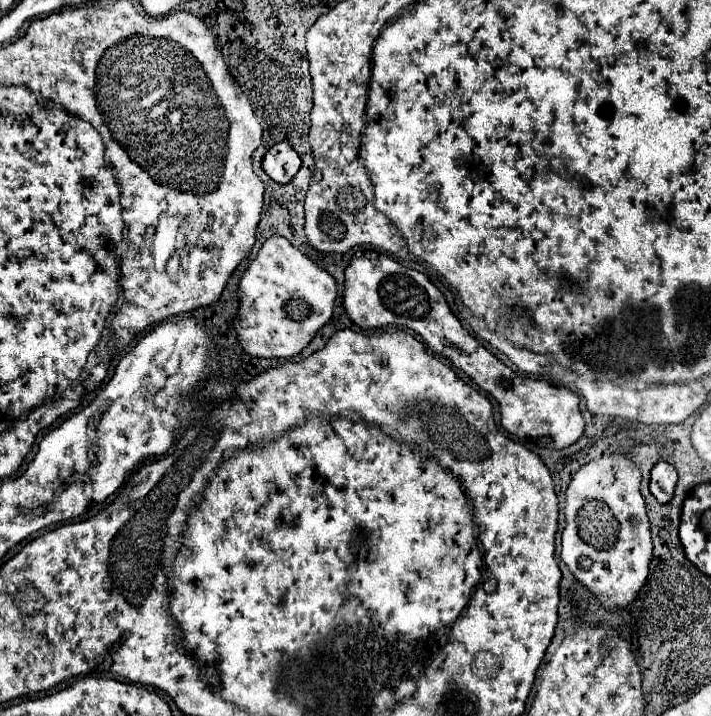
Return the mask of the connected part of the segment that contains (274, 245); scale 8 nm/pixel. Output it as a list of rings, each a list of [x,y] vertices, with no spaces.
[[[273,235],[263,243],[259,255],[239,281],[239,313],[235,315],[239,345],[251,357],[291,359],[331,319],[335,297],[335,279],[285,237]]]

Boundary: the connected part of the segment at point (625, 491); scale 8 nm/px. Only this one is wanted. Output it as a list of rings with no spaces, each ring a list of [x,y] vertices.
[[[623,455],[599,457],[587,465],[583,465],[571,479],[567,487],[567,501],[565,501],[565,529],[563,529],[563,549],[561,561],[569,567],[575,579],[593,593],[599,605],[607,611],[625,609],[635,599],[649,575],[649,563],[653,555],[653,543],[649,533],[649,519],[645,511],[643,495],[639,493],[641,485],[641,471],[639,467],[625,459]]]

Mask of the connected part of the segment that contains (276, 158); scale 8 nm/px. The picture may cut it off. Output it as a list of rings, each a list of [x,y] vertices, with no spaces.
[[[277,143],[273,145],[267,155],[263,157],[263,171],[275,181],[275,183],[287,183],[301,167],[301,159],[295,153],[295,149],[289,143]]]

